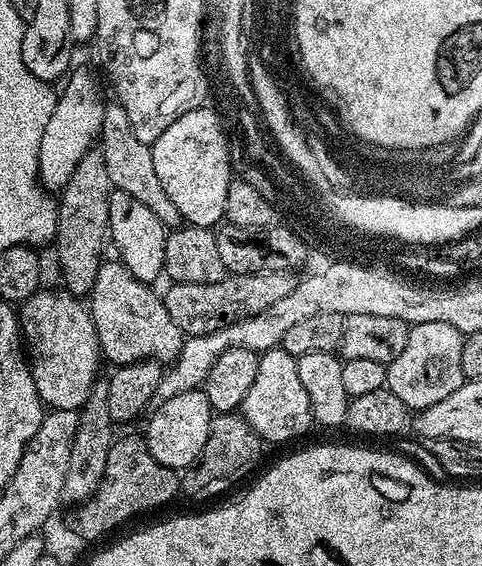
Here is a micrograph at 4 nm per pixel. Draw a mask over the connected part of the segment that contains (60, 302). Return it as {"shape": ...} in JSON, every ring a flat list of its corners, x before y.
{"shape":[[41,289,30,295,24,303,18,304,19,329,22,342,25,344,25,354,31,365,33,385,37,385,39,400,48,408,57,411,78,411,89,397,96,378,100,374,99,338,91,320,90,310,85,306,84,300,69,294,66,289,58,290]]}

